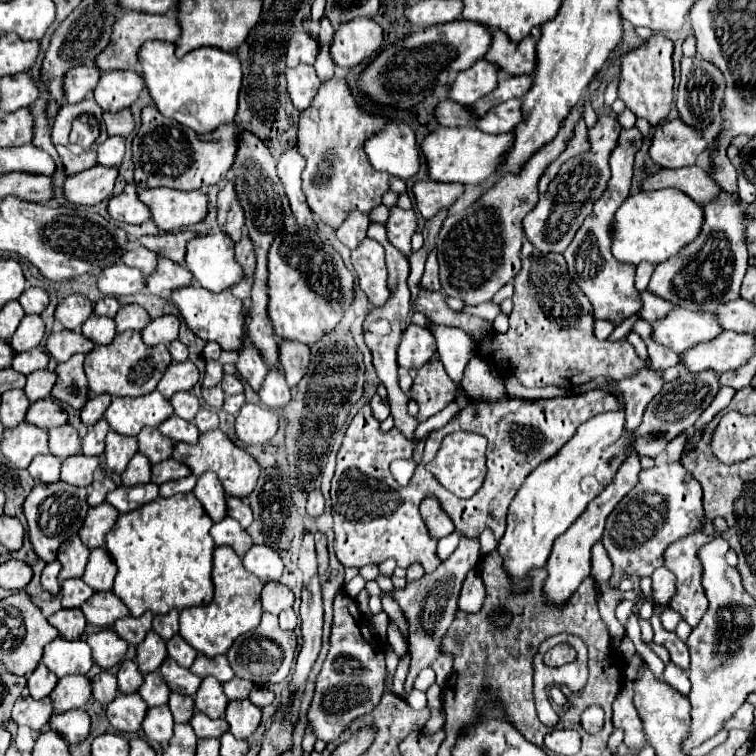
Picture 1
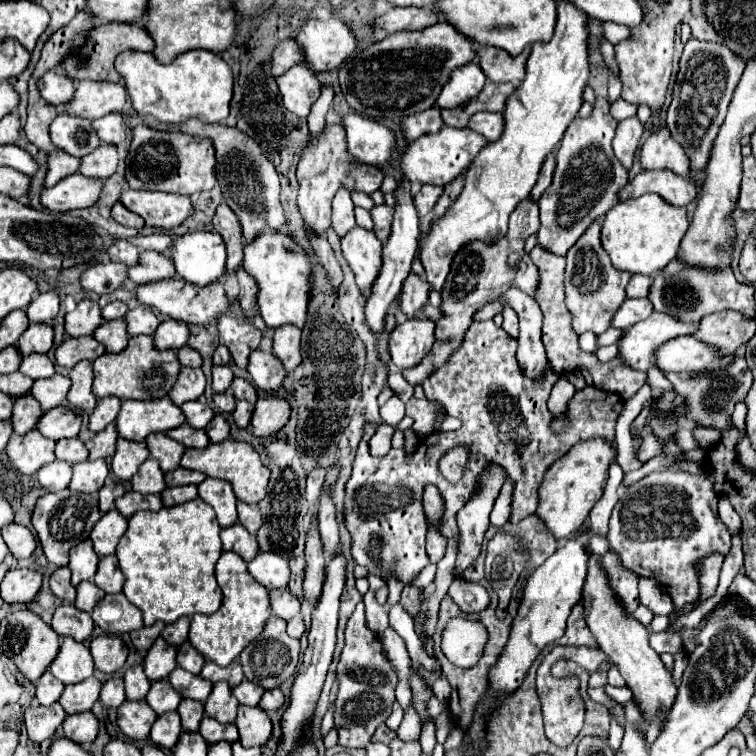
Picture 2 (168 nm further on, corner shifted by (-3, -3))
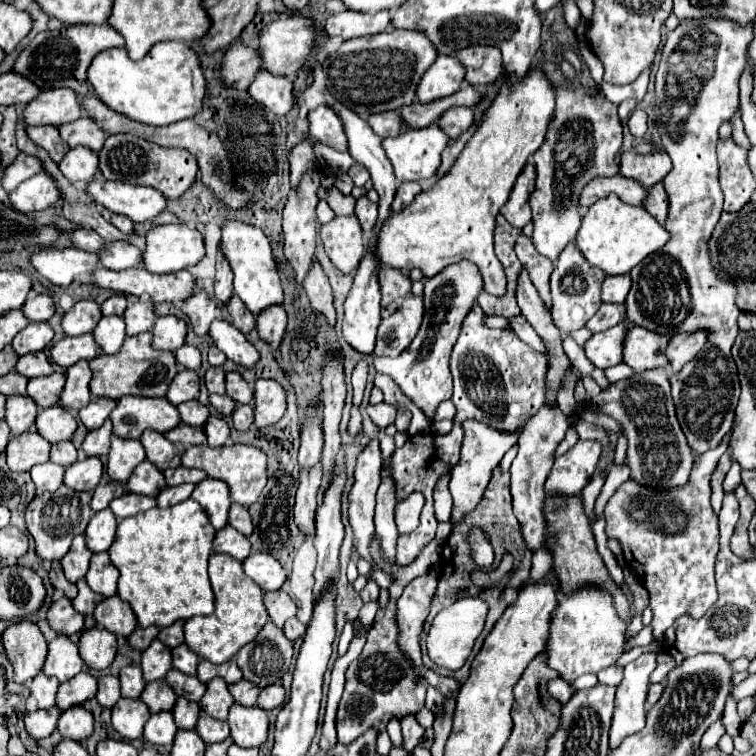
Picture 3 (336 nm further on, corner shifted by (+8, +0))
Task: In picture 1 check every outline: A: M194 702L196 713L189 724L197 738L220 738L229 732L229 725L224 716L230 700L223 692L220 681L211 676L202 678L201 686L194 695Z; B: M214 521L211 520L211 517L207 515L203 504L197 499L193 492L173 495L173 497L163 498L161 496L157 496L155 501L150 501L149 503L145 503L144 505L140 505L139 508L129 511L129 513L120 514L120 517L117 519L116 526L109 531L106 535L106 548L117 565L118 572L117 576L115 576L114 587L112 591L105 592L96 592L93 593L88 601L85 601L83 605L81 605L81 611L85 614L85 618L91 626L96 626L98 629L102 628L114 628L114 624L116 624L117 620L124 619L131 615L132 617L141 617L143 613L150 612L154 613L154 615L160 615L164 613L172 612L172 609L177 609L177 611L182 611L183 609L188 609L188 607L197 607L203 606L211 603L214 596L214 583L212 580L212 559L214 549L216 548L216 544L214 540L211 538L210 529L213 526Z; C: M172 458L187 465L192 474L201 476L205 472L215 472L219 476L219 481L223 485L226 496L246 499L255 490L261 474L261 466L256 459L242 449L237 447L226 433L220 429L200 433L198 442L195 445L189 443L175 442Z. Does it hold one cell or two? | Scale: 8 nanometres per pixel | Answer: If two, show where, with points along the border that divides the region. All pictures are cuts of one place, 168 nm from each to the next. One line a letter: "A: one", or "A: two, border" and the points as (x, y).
A: two, border (196, 710), (204, 712), (213, 718), (223, 717)
B: two, border (112, 592), (120, 598), (130, 614)
C: one

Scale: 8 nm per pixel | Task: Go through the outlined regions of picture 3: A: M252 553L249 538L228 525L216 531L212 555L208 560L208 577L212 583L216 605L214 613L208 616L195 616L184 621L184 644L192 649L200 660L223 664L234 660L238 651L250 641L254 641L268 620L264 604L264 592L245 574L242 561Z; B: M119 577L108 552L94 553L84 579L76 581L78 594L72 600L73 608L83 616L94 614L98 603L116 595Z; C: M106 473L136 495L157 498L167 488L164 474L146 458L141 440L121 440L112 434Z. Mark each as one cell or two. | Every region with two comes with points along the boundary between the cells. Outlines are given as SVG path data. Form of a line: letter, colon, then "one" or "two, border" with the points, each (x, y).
A: two, border (212, 552), (229, 554), (241, 562)
B: two, border (84, 577), (84, 580), (103, 598)
C: two, border (145, 457), (132, 471), (125, 484)

